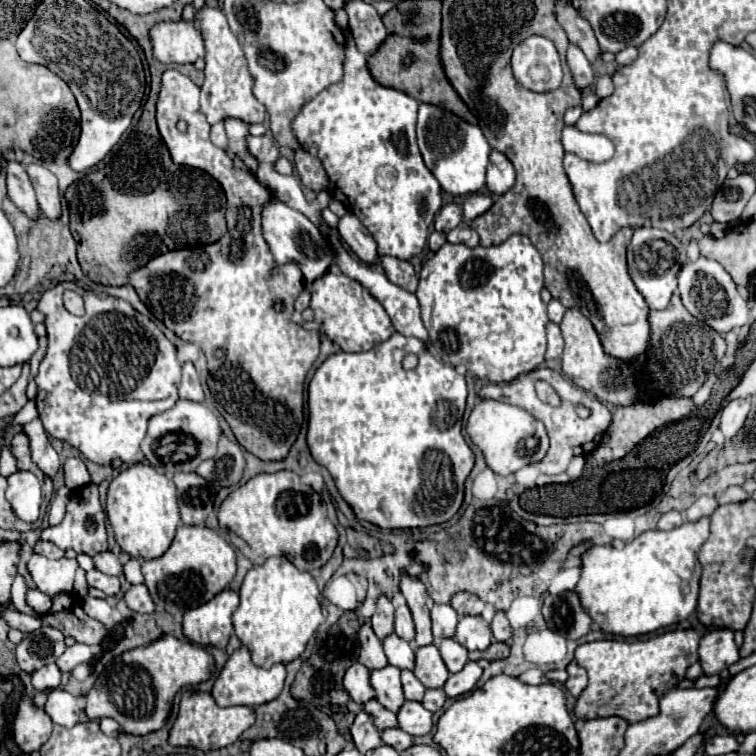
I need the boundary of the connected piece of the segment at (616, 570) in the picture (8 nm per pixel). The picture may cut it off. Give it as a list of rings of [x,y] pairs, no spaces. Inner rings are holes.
[[[703,517],[695,523],[687,521],[681,527],[675,527],[671,531],[659,531],[659,529],[645,531],[633,541],[625,543],[623,549],[617,549],[613,545],[607,545],[607,547],[591,545],[581,555],[581,579],[573,589],[579,595],[587,615],[605,633],[623,635],[623,637],[647,635],[657,629],[685,621],[697,607],[699,577],[701,577],[701,565],[697,561],[697,553],[699,553],[699,547],[707,541],[709,521],[711,521],[709,517]]]

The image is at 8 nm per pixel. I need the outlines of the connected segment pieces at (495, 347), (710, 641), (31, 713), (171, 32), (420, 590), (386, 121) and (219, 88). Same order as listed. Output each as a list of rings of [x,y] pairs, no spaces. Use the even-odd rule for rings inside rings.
[[[511,235],[501,245],[493,247],[467,247],[463,243],[445,243],[435,251],[419,273],[417,299],[421,305],[421,319],[429,331],[435,355],[447,365],[465,365],[469,373],[481,381],[505,383],[529,373],[545,363],[547,335],[543,331],[547,317],[547,305],[541,301],[543,289],[543,261],[529,237]]]
[[[713,629],[703,635],[699,645],[699,661],[705,675],[717,675],[739,659],[739,649],[733,641],[733,631]]]
[[[23,697],[19,703],[15,725],[13,725],[15,743],[25,753],[39,751],[41,745],[49,739],[51,729],[53,729],[53,723],[51,719],[47,719],[47,713],[41,709],[35,709],[33,701]]]
[[[193,21],[157,23],[151,29],[153,53],[161,63],[193,63],[203,57],[203,35]]]
[[[409,573],[401,575],[401,593],[407,599],[407,605],[413,613],[413,621],[415,621],[415,629],[417,629],[417,637],[415,637],[415,645],[423,647],[427,643],[433,643],[433,635],[431,635],[431,619],[429,619],[429,599],[427,599],[427,589],[423,585],[423,581],[419,577],[413,577]]]
[[[353,35],[347,37],[345,49],[345,75],[337,85],[327,87],[315,99],[305,103],[291,123],[293,135],[299,145],[317,157],[329,177],[327,191],[341,201],[347,211],[359,217],[377,243],[379,255],[397,259],[411,259],[419,255],[427,243],[429,227],[435,213],[441,209],[441,185],[425,167],[415,139],[419,103],[403,91],[377,83],[367,67],[367,57],[357,51]]]
[[[215,11],[211,23],[201,27],[205,35],[205,83],[201,85],[201,111],[209,123],[217,123],[227,117],[243,119],[245,123],[263,123],[265,107],[251,93],[253,79],[247,71],[247,61],[237,37],[231,33],[223,11]]]

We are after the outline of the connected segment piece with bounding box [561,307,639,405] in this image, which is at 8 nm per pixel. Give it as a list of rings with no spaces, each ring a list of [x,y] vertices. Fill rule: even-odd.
[[[569,309],[561,321],[561,331],[563,331],[563,339],[565,339],[565,351],[561,357],[561,367],[563,373],[581,389],[597,395],[597,399],[605,401],[605,403],[613,403],[613,405],[631,405],[633,401],[637,401],[637,383],[635,383],[635,373],[631,371],[631,367],[627,367],[625,363],[611,359],[603,347],[601,341],[591,325],[591,321],[579,311],[579,309]]]

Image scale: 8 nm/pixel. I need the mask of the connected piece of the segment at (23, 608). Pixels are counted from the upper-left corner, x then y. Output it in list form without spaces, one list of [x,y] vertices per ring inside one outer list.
[[[21,577],[15,579],[13,583],[13,593],[11,593],[11,603],[21,611],[21,613],[27,613],[27,615],[33,615],[33,617],[39,617],[39,613],[27,605],[27,599],[25,599],[25,581]]]

